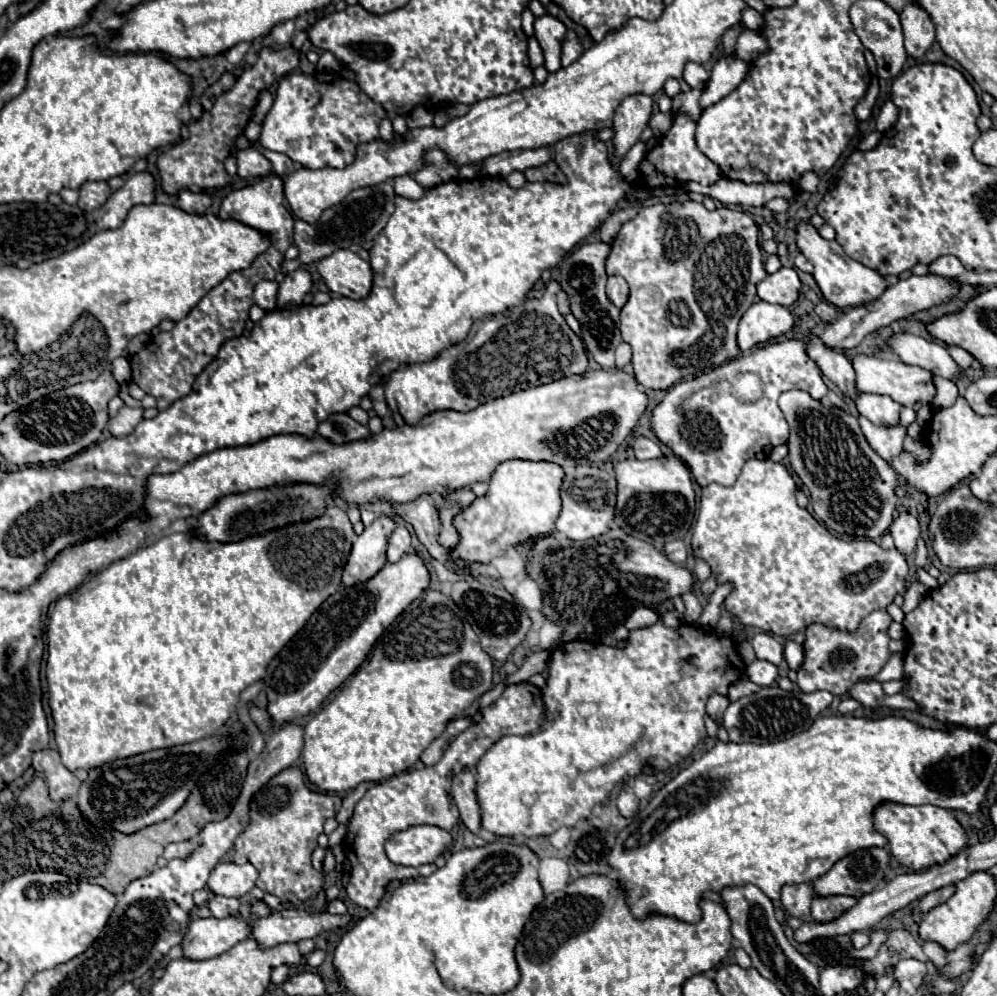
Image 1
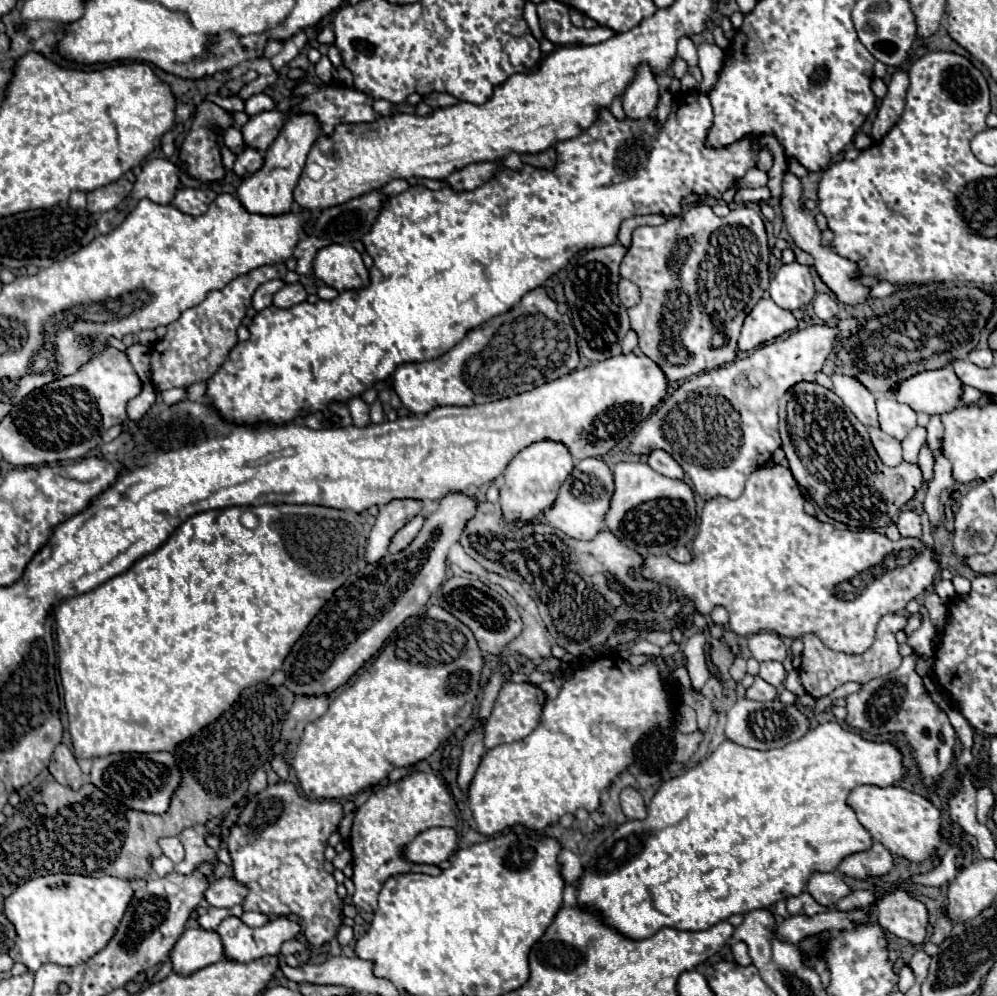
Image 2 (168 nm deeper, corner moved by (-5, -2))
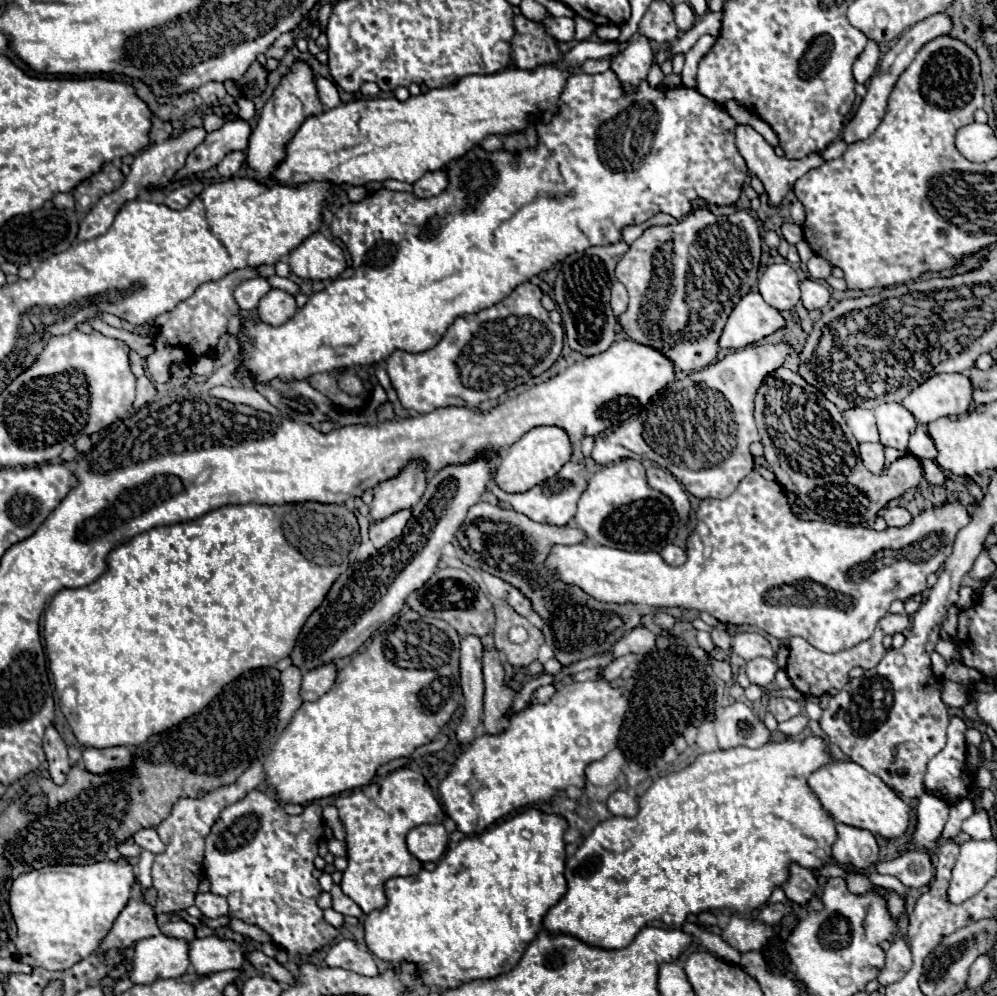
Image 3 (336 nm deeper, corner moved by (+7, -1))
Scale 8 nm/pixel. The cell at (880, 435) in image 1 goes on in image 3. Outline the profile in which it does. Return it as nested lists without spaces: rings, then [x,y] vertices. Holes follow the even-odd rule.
[[[860,444],[860,458],[872,474],[878,474],[884,466],[884,446],[882,444]]]

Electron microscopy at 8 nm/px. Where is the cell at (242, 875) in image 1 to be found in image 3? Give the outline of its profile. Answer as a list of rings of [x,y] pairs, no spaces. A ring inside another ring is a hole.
[[[212,892],[198,894],[196,896],[196,906],[202,912],[204,918],[220,918],[228,916],[228,902],[222,896],[216,896]]]

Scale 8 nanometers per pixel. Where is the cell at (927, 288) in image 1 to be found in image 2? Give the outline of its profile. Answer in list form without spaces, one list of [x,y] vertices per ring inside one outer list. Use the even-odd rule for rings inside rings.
[[[852,317],[852,319],[838,321],[836,325],[810,325],[806,329],[790,333],[782,341],[758,347],[752,355],[746,357],[746,361],[736,359],[730,365],[724,365],[720,369],[712,369],[708,373],[708,383],[706,383],[706,375],[700,375],[700,377],[686,381],[670,397],[666,397],[648,419],[642,421],[642,425],[636,433],[634,445],[644,447],[648,451],[652,451],[654,447],[668,451],[678,461],[678,465],[688,473],[688,477],[694,483],[694,489],[704,499],[712,499],[716,495],[722,495],[728,499],[740,497],[744,491],[744,483],[746,483],[748,475],[752,471],[756,471],[758,467],[766,465],[770,461],[772,453],[780,447],[780,433],[778,433],[778,401],[780,401],[780,397],[792,385],[796,385],[800,381],[814,383],[816,373],[822,371],[826,357],[836,347],[836,341],[842,341],[842,339],[858,333],[864,327],[864,321],[866,319]],[[732,409],[742,419],[742,423],[740,423],[742,437],[736,437],[736,429],[732,423]]]

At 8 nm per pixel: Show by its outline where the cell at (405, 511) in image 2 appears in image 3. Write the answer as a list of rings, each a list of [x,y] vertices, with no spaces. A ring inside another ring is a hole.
[[[410,460],[394,478],[384,480],[374,488],[374,500],[370,504],[372,522],[382,520],[402,508],[418,504],[426,490],[426,468],[420,460]]]

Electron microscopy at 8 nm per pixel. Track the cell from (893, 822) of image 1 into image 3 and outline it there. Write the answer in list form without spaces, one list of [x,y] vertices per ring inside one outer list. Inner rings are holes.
[[[832,760],[820,766],[808,776],[808,786],[836,822],[870,830],[886,840],[896,838],[908,830],[910,806],[876,774],[870,774],[852,760]]]

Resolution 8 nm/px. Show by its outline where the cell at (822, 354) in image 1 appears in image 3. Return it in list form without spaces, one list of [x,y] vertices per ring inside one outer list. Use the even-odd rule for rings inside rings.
[[[852,408],[844,412],[844,418],[854,434],[854,438],[862,442],[880,442],[878,438],[878,428],[872,410],[862,410],[862,408]]]

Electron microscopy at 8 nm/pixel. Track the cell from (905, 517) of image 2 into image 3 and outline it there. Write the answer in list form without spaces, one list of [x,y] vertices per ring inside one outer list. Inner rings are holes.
[[[900,506],[886,508],[882,512],[882,516],[884,516],[884,520],[886,520],[888,526],[906,526],[906,524],[912,522],[912,514],[906,508],[900,508]]]

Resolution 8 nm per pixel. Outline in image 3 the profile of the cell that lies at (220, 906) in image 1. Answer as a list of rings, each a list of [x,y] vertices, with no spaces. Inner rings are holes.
[[[218,936],[196,938],[188,946],[190,964],[196,974],[208,976],[224,970],[238,970],[244,964],[244,946]]]

